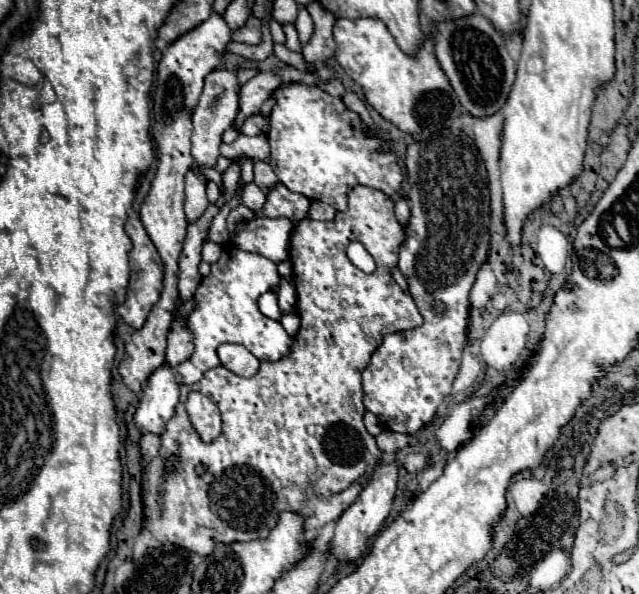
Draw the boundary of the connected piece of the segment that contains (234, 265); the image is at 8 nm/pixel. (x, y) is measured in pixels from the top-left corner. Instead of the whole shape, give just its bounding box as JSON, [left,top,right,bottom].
[174,245,292,385]

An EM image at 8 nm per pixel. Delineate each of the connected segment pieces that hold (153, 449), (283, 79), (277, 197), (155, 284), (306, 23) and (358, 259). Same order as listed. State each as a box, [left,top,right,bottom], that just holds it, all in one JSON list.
[[140,433,160,467],[234,67,334,127],[262,183,310,223],[114,213,164,329],[294,5,314,45],[350,241,376,273]]

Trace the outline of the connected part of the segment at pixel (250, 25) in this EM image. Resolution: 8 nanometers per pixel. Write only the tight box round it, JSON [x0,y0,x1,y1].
[232,15,262,45]

